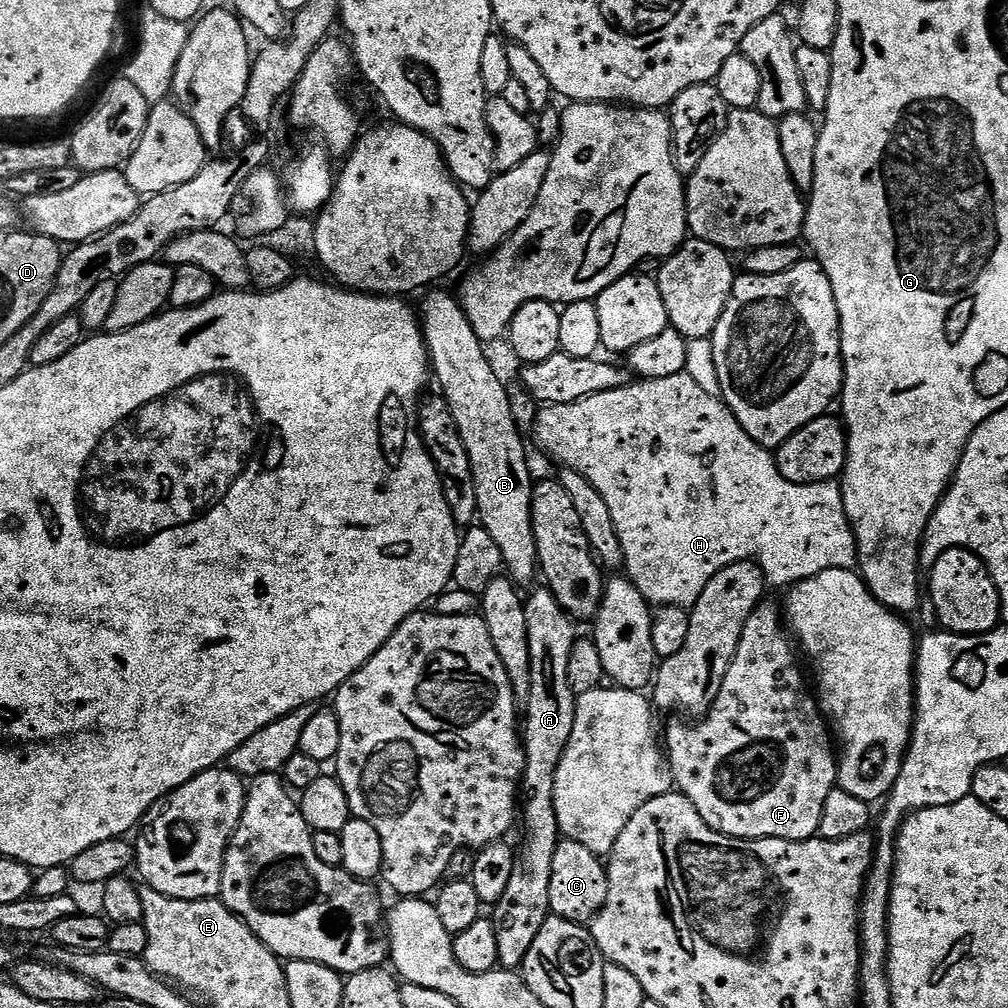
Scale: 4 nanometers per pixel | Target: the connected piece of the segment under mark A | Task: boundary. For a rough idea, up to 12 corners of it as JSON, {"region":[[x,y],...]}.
{"region":[[527,593],[522,824],[491,909],[499,967],[523,965],[550,915],[562,839],[554,782],[576,721],[572,617]]}

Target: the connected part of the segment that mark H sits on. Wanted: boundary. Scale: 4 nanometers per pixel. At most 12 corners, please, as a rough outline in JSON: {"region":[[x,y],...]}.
{"region":[[687,371],[536,414],[623,571],[691,609],[726,566],[855,569],[795,484]]}

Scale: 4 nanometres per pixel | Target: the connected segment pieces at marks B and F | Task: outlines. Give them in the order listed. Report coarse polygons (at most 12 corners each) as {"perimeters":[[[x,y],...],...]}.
{"perimeters":[[[455,295],[419,305],[503,571],[538,576],[534,479],[508,384]],[[761,602],[707,716],[668,728],[716,832],[810,840],[838,756]]]}

